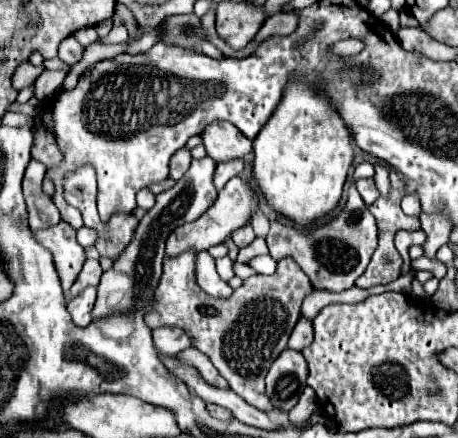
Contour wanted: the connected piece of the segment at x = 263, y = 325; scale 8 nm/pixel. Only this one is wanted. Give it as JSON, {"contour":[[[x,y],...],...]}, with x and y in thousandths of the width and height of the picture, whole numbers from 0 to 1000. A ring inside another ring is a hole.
{"contour":[[[400,575],[395,584],[356,594],[356,630],[338,662],[343,685],[317,721],[321,749],[400,749],[413,763],[421,795],[456,813],[513,900],[557,932],[579,941],[600,936],[579,900],[579,854],[596,822],[627,795],[631,763],[657,726],[657,689],[683,667],[675,635],[640,589],[618,589],[605,598],[600,626],[544,630],[517,662],[509,662],[504,680],[465,685],[430,653],[430,644],[421,644],[426,584],[430,575]]]}

